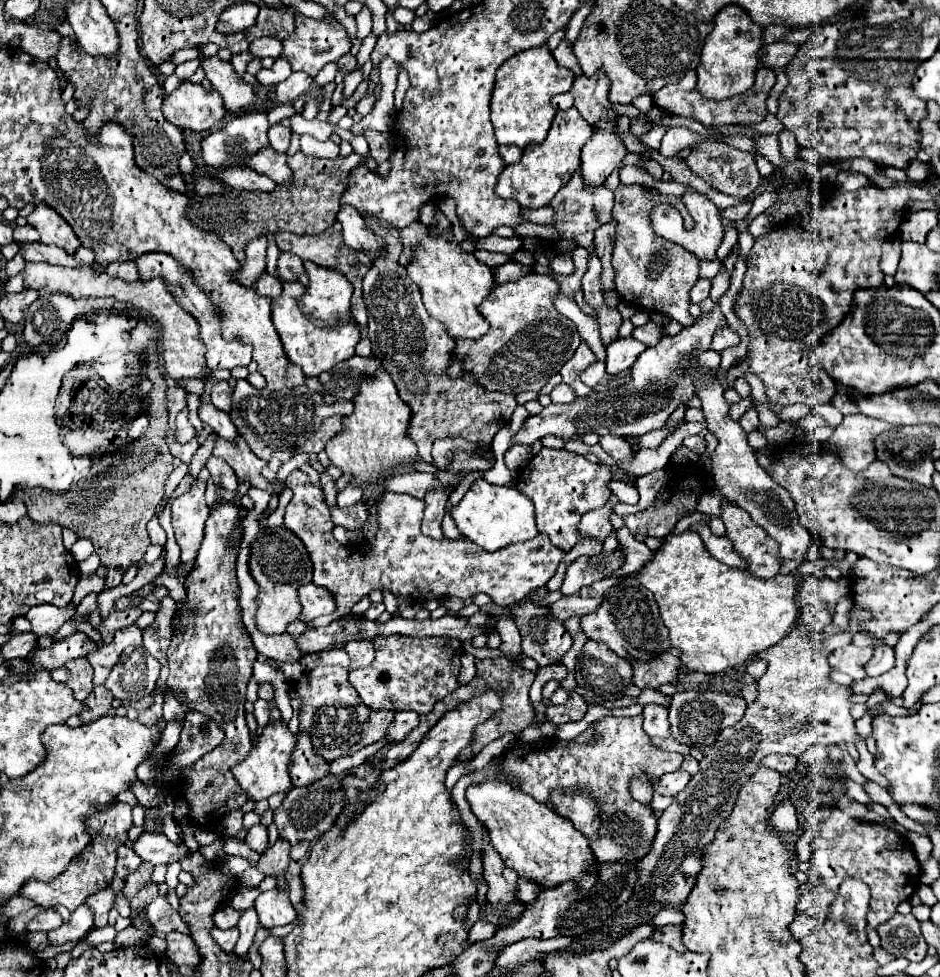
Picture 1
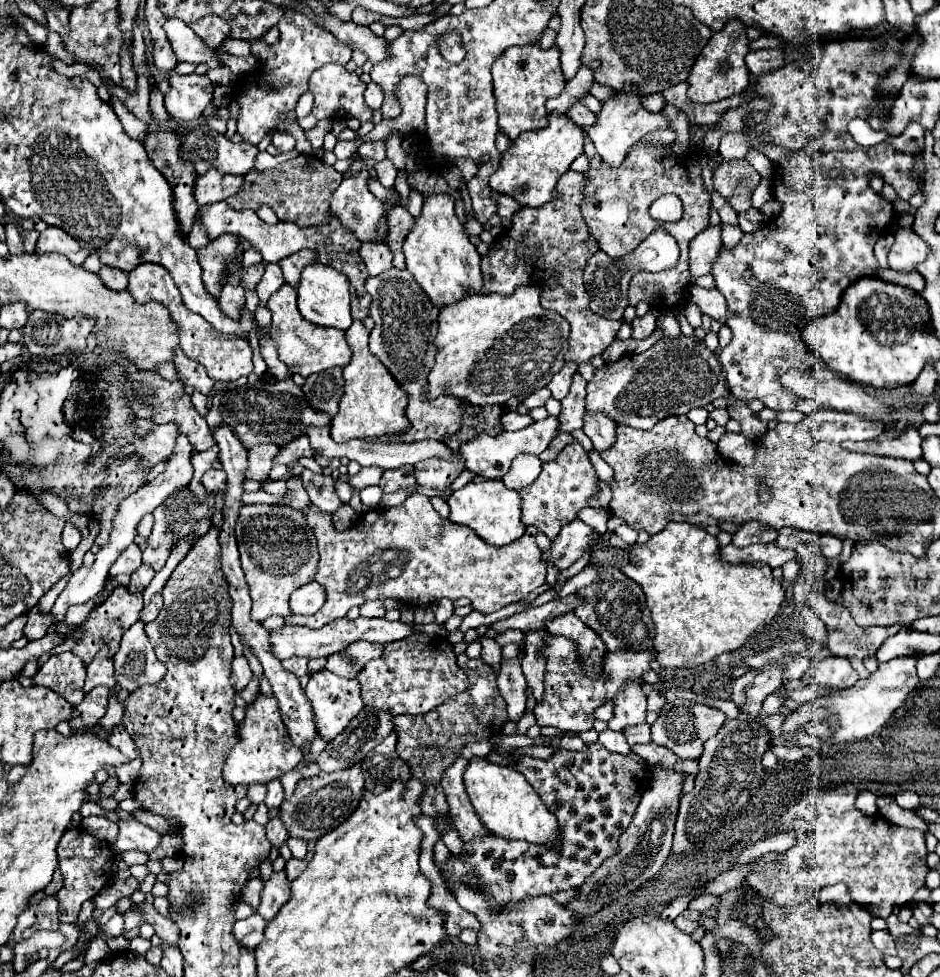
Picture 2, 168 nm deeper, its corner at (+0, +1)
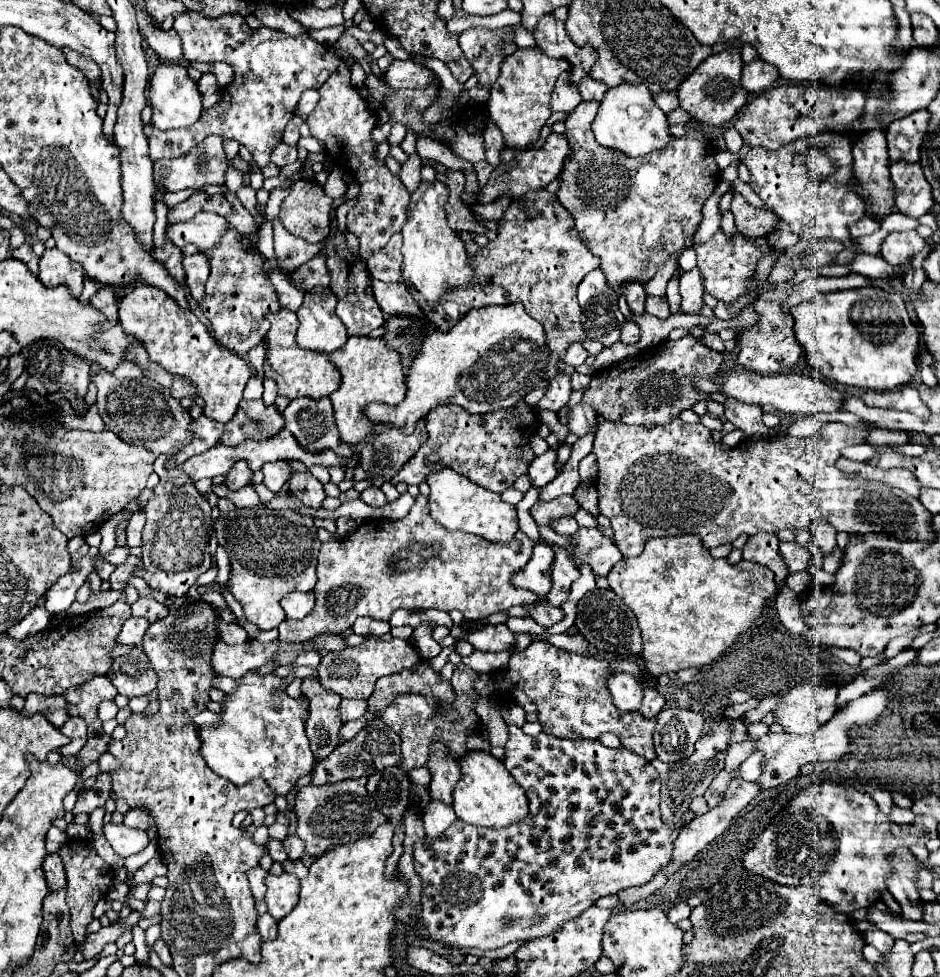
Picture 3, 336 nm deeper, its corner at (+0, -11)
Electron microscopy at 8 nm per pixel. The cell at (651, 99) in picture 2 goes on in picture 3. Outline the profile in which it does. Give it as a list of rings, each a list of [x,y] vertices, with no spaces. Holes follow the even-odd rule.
[[[660,91],[656,97],[654,97],[656,105],[664,111],[664,113],[670,113],[678,107],[678,97],[676,97],[676,91]]]

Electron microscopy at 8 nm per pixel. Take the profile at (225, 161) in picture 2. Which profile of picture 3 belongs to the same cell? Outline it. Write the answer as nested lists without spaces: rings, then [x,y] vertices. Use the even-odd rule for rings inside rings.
[[[210,135],[206,137],[200,145],[196,145],[194,149],[190,149],[188,155],[184,157],[178,157],[178,159],[160,159],[154,163],[154,181],[156,181],[156,187],[162,187],[166,191],[182,191],[182,189],[200,189],[202,185],[224,185],[224,173],[228,169],[228,161],[226,161],[226,155],[224,155],[224,149],[222,149],[222,139],[216,137],[216,135]]]

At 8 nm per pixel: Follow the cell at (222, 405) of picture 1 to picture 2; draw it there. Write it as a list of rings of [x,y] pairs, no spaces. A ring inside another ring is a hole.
[[[176,351],[174,365],[176,365],[178,373],[180,373],[180,379],[186,385],[192,385],[196,391],[200,391],[206,397],[212,393],[216,381],[208,379],[208,373],[204,371],[204,367],[200,367],[200,363],[196,363],[194,359],[188,359],[182,351]]]

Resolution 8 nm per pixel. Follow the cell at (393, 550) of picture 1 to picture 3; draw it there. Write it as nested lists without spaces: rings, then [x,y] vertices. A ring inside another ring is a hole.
[[[418,495],[414,507],[404,519],[398,521],[368,521],[356,529],[356,533],[350,535],[350,539],[336,539],[322,543],[320,555],[318,555],[318,583],[316,583],[316,605],[312,613],[302,620],[286,618],[278,631],[278,639],[284,643],[302,643],[310,637],[330,633],[338,635],[352,627],[356,617],[372,617],[380,621],[388,621],[394,611],[398,609],[410,609],[410,611],[426,611],[426,609],[438,609],[438,611],[452,611],[458,609],[464,613],[468,621],[484,619],[492,613],[506,611],[514,605],[528,605],[534,603],[538,597],[532,591],[516,589],[510,585],[510,577],[514,571],[524,567],[528,559],[532,557],[534,543],[530,537],[522,531],[512,539],[512,543],[488,543],[488,539],[480,539],[478,535],[462,533],[462,531],[448,531],[440,527],[430,517],[428,511],[428,497]]]

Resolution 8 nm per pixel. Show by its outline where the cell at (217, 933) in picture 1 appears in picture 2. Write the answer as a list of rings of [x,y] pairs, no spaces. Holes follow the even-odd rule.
[[[254,913],[254,915],[250,915],[250,917],[234,923],[234,933],[232,935],[244,947],[254,949],[264,939],[263,933],[266,925],[267,922],[262,921],[262,917],[258,913]]]

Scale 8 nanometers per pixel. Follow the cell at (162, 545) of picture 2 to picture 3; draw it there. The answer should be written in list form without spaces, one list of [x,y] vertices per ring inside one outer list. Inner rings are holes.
[[[140,597],[132,605],[132,615],[134,617],[146,617],[150,623],[154,623],[154,619],[164,619],[164,615],[168,615],[168,609],[162,603],[154,601],[154,599]]]

